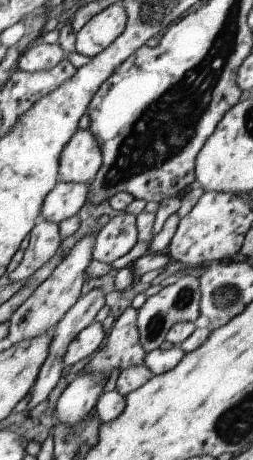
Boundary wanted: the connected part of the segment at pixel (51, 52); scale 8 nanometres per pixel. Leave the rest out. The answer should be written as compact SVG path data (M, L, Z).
M32 41L27 49L17 59L16 70L33 73L45 71L57 65L65 56L60 45Z

